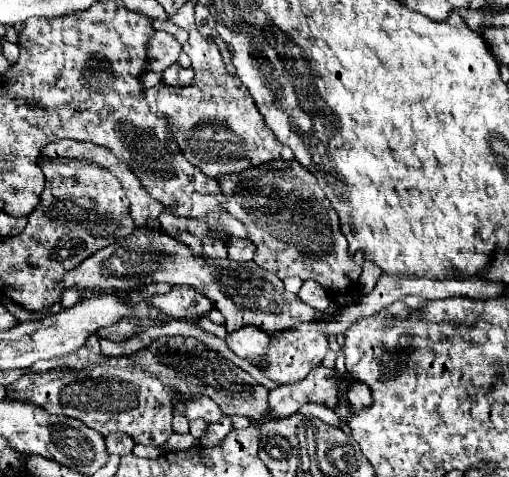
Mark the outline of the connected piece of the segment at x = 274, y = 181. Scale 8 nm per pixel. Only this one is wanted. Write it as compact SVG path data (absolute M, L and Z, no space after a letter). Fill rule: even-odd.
M278 158L238 174L220 174L216 182L228 198L224 210L246 226L246 236L256 246L254 262L260 268L274 272L278 278L312 278L332 294L358 282L364 264L360 252L350 256L346 244L336 242L338 216L316 178L296 160ZM230 184L236 186L232 194L228 194Z

